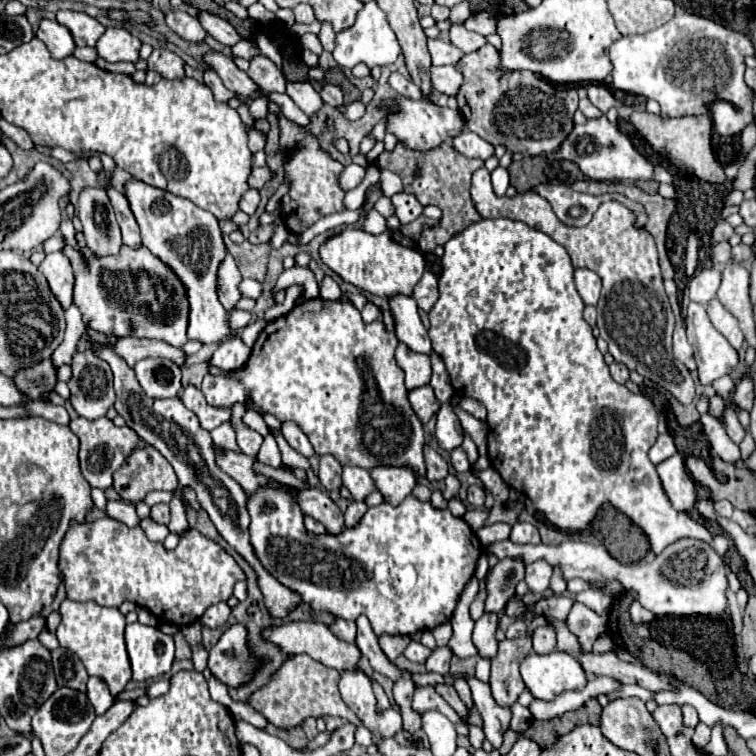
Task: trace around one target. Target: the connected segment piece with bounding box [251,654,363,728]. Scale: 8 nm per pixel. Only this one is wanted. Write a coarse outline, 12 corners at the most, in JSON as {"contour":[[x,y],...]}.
{"contour":[[307,654],[281,666],[251,704],[279,728],[309,716],[361,726],[339,672]]}

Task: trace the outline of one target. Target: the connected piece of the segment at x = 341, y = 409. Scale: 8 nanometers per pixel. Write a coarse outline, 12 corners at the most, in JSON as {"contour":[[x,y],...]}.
{"contour":[[323,298],[269,322],[213,406],[425,476],[399,340]]}

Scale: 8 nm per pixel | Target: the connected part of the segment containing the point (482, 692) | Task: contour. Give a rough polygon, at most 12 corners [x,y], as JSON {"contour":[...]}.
{"contour":[[467,678],[485,722],[485,738],[503,744],[511,710],[495,704],[489,686]]}

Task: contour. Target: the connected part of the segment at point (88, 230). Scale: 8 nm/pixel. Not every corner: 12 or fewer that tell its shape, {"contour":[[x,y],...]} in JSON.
{"contour":[[85,188],[79,220],[93,256],[117,256],[121,230],[105,188]]}

